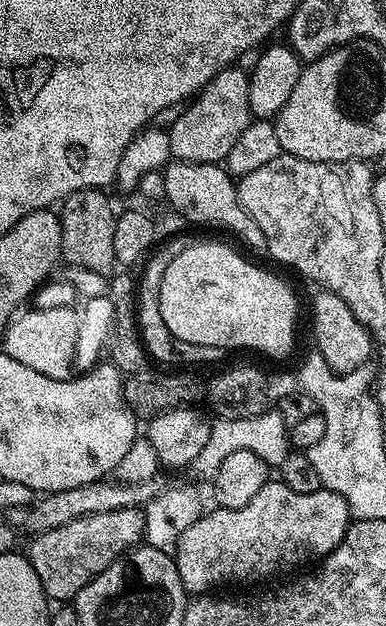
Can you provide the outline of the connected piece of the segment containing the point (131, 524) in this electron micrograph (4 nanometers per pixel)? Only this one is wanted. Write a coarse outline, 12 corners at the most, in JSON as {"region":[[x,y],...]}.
{"region":[[138,508],[44,529],[25,548],[43,592],[71,603],[144,540]]}

